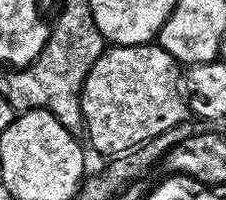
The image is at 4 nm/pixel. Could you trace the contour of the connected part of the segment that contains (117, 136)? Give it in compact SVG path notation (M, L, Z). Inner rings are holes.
M159 44L109 45L90 68L82 88L82 116L87 145L107 156L119 156L181 125L190 111L185 95L176 91L178 63Z

